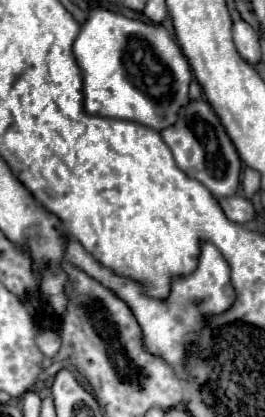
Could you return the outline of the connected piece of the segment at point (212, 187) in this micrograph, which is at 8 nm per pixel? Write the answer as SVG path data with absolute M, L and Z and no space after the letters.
M193 100L181 114L179 120L161 132L161 138L169 146L175 164L193 180L199 180L215 198L235 196L239 188L239 174L241 174L241 160L239 154L229 140L225 128L221 126L219 118L211 110L205 100Z

